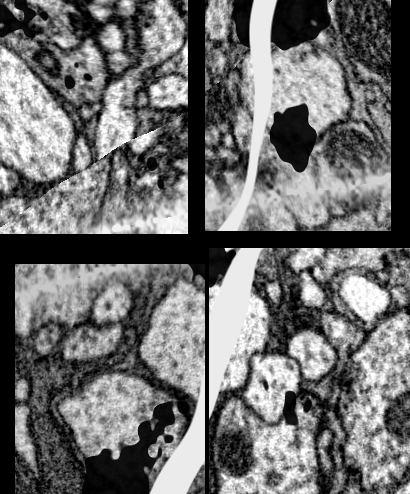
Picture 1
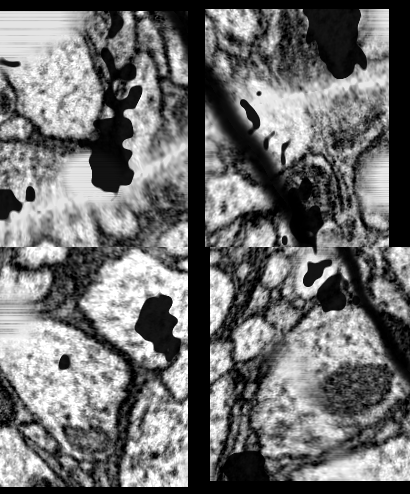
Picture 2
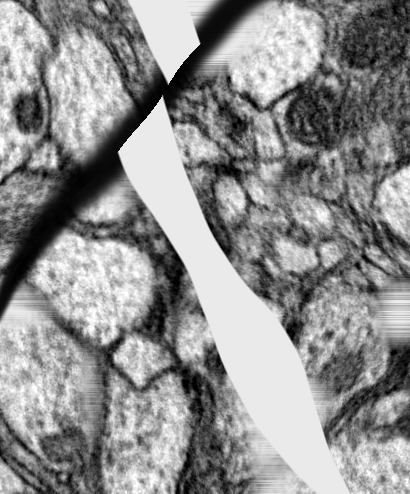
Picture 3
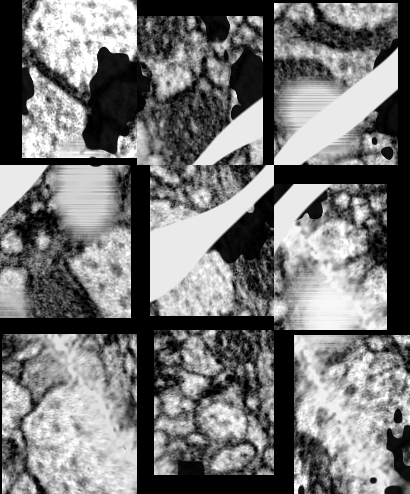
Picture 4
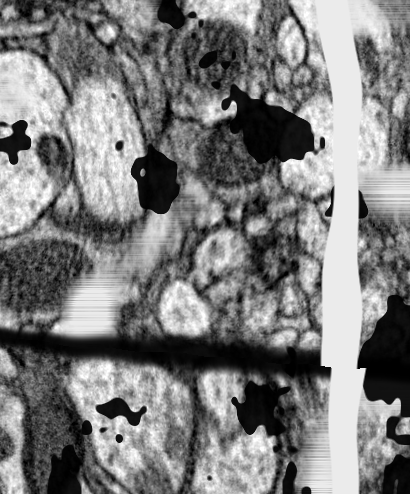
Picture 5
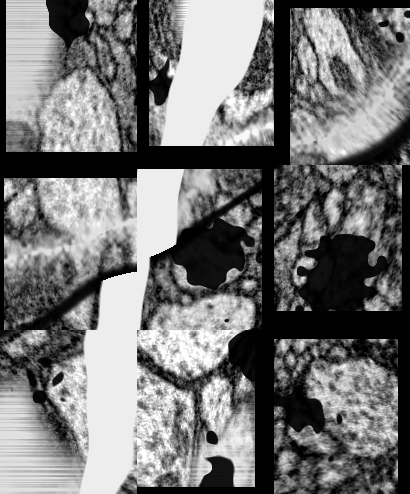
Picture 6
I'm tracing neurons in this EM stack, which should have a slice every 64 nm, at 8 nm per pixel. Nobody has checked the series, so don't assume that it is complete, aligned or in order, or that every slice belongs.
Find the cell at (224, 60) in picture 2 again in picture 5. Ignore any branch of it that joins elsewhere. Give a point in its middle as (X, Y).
(304, 76)

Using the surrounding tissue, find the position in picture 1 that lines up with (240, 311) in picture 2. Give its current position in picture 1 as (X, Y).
(290, 325)

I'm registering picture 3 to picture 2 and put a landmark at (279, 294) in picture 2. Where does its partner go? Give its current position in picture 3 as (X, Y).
(266, 270)

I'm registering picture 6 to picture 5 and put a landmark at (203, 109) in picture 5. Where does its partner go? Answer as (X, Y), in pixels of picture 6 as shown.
(235, 103)

